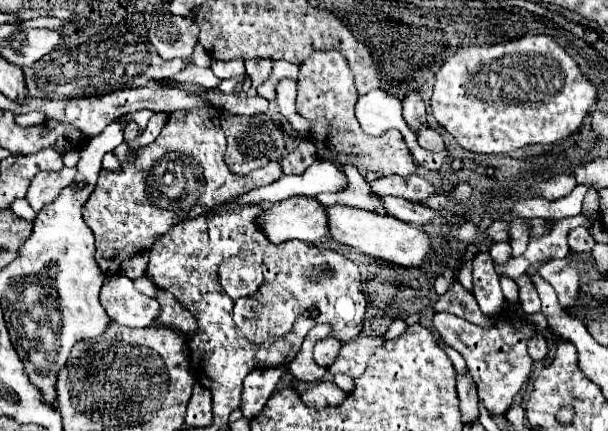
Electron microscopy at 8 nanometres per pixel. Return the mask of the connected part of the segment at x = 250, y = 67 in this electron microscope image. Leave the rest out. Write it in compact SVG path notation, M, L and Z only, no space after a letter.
M246 60L244 66L246 66L246 74L254 78L254 84L248 90L248 96L254 96L256 94L256 88L270 76L272 62L270 60Z

